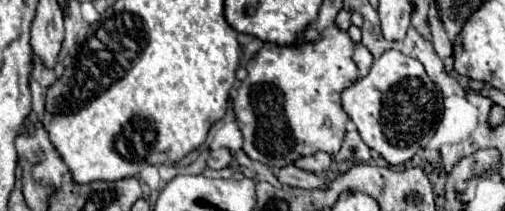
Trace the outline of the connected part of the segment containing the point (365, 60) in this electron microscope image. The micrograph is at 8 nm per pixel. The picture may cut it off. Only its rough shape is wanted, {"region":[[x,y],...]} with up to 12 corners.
{"region":[[355,45],[353,61],[359,75],[365,77],[373,63],[371,53],[363,45]]}

